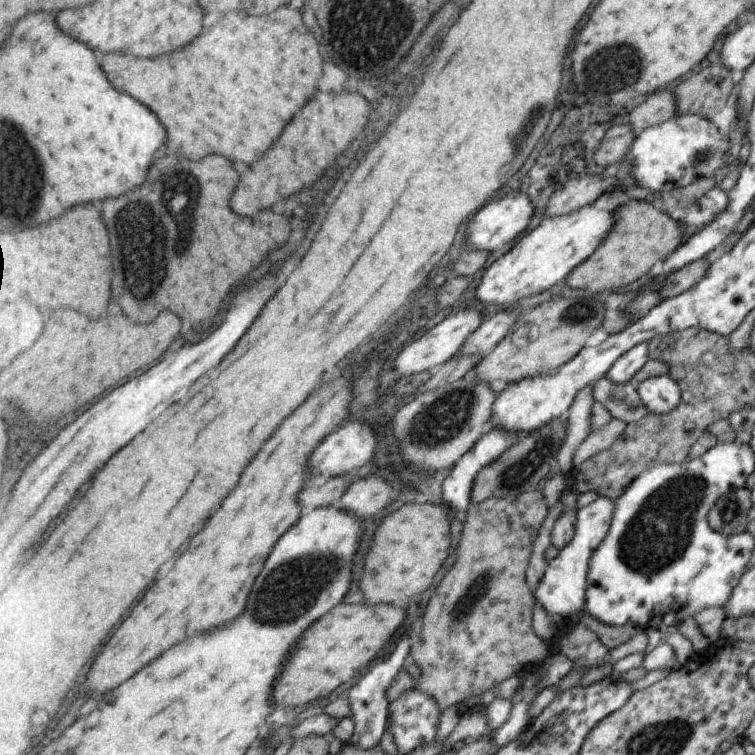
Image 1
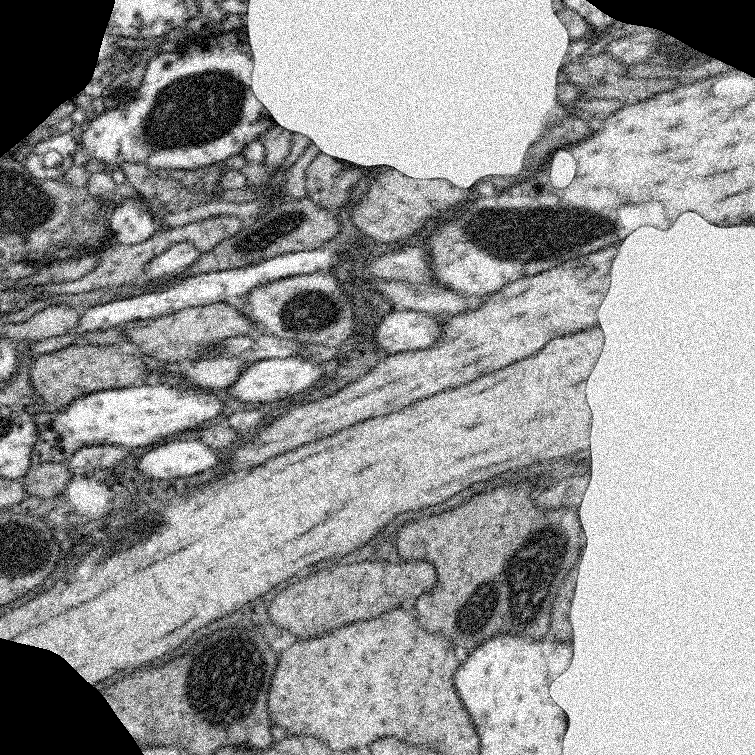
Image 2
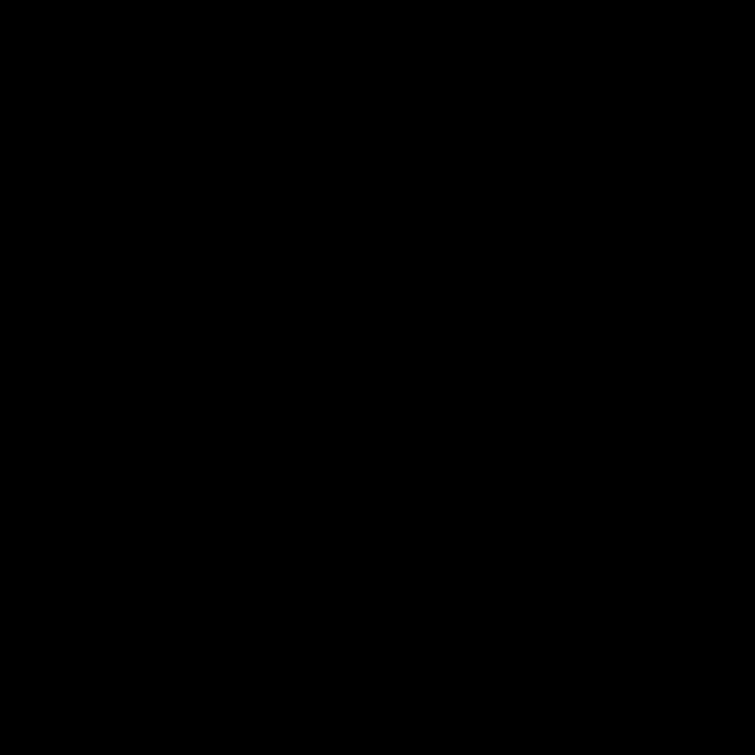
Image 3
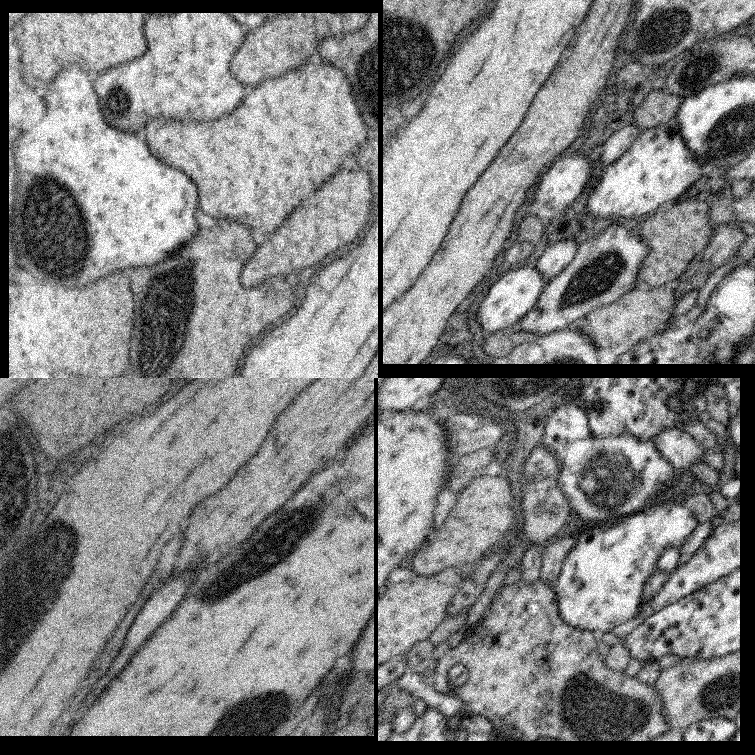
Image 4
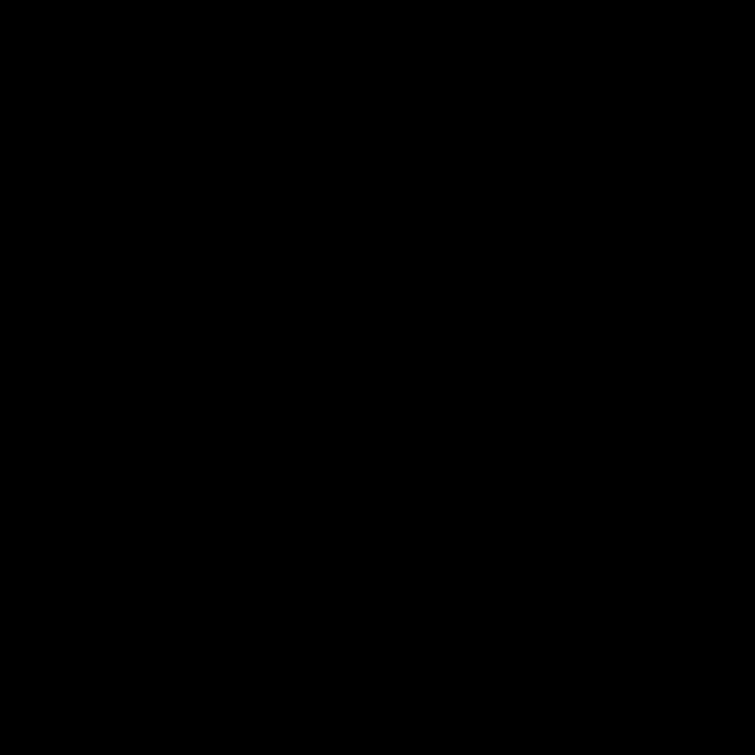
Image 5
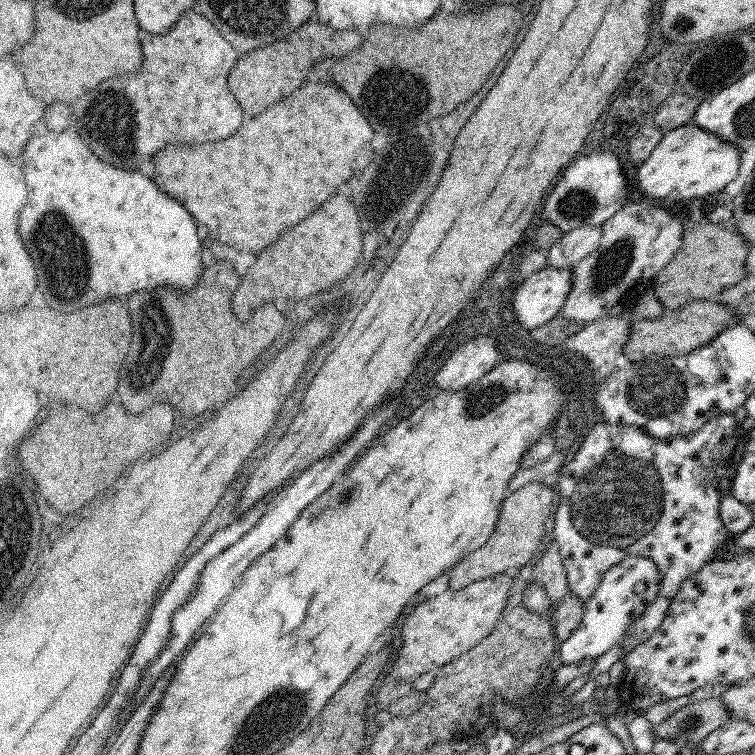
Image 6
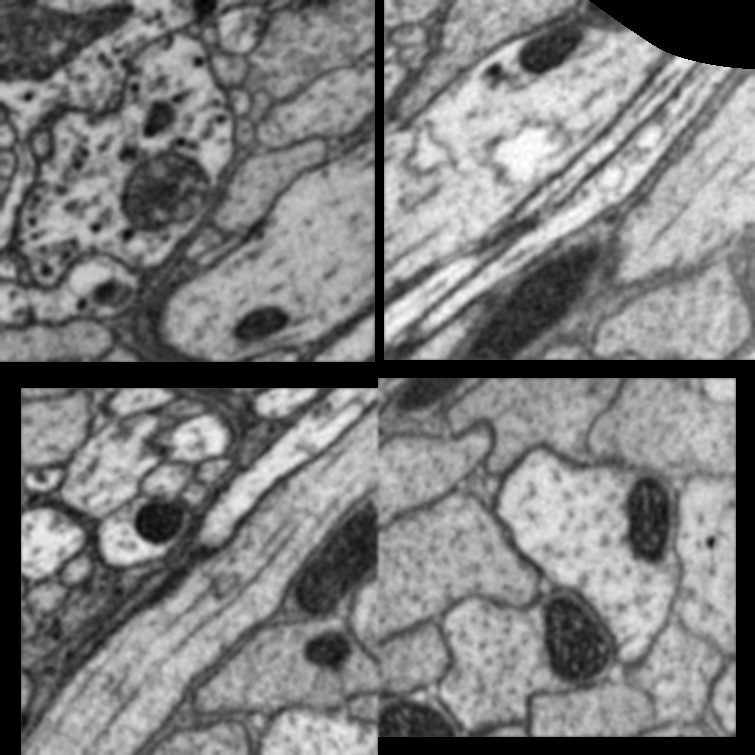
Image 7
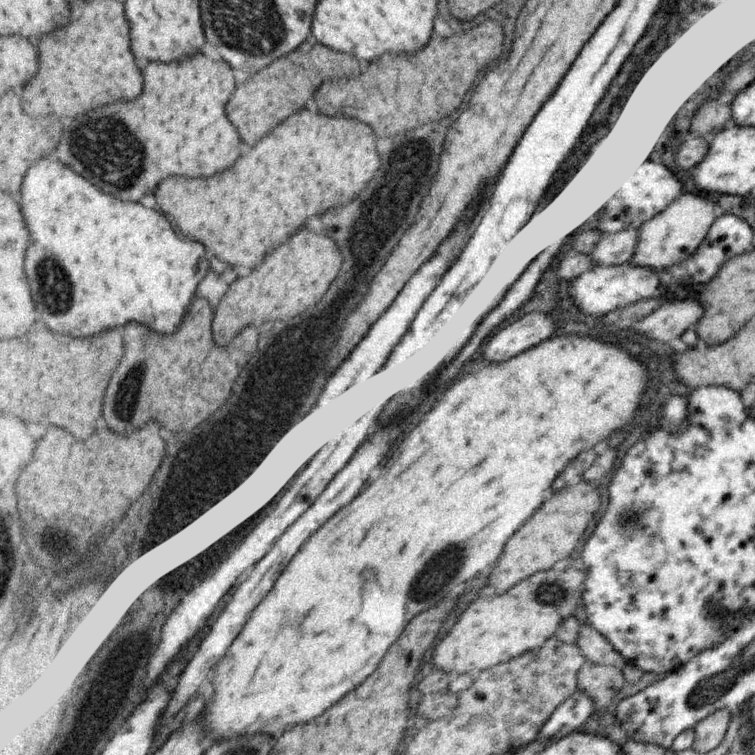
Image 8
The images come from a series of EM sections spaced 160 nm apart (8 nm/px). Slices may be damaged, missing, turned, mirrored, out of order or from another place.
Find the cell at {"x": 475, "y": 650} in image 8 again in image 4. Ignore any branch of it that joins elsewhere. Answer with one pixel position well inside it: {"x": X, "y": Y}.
{"x": 409, "y": 612}

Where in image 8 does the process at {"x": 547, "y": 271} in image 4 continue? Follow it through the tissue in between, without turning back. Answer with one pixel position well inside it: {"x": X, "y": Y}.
{"x": 617, "y": 249}

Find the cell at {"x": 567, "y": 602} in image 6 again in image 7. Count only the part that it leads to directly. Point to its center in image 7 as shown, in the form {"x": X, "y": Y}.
{"x": 228, "y": 68}

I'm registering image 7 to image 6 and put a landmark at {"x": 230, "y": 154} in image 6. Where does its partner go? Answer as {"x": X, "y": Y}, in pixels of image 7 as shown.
{"x": 461, "y": 606}

